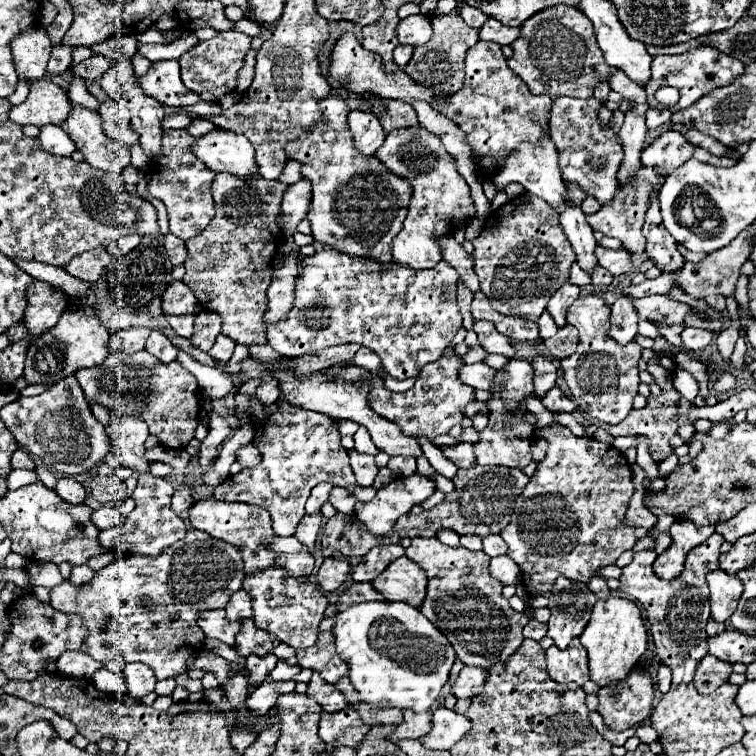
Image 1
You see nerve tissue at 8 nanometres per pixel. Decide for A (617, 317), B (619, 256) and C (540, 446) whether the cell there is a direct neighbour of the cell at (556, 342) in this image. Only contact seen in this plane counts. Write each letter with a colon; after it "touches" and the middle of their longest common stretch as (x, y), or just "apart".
A: apart
B: apart
C: apart

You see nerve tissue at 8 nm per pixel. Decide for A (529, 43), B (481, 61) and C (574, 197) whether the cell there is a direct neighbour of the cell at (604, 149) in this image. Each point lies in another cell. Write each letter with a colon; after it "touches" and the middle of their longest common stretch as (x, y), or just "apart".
A: touches (572, 96)
B: touches (549, 114)
C: touches (579, 186)

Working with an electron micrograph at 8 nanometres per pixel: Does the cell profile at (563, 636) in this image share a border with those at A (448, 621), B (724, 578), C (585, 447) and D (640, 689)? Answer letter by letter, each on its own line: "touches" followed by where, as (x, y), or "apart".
A: apart
B: apart
C: touches (567, 579)
D: apart

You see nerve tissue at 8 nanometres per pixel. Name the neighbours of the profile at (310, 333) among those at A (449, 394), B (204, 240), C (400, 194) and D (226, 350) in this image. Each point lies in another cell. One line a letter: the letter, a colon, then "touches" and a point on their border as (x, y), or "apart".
A: touches (428, 363)
B: touches (265, 333)
C: touches (361, 256)
D: apart

